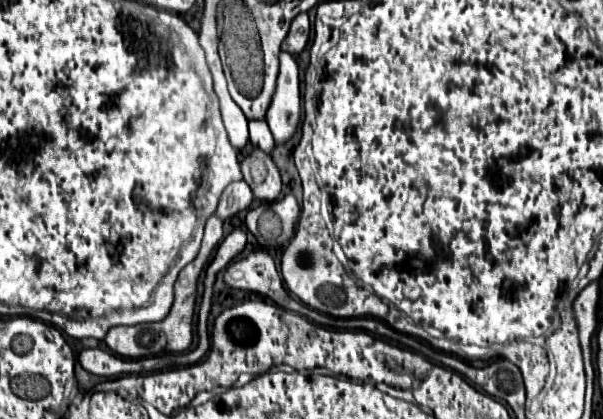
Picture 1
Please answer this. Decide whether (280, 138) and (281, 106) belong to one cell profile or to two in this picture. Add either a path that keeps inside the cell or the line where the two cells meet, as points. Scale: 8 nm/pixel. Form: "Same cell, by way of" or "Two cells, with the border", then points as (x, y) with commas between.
Same cell, by way of (281, 122)

